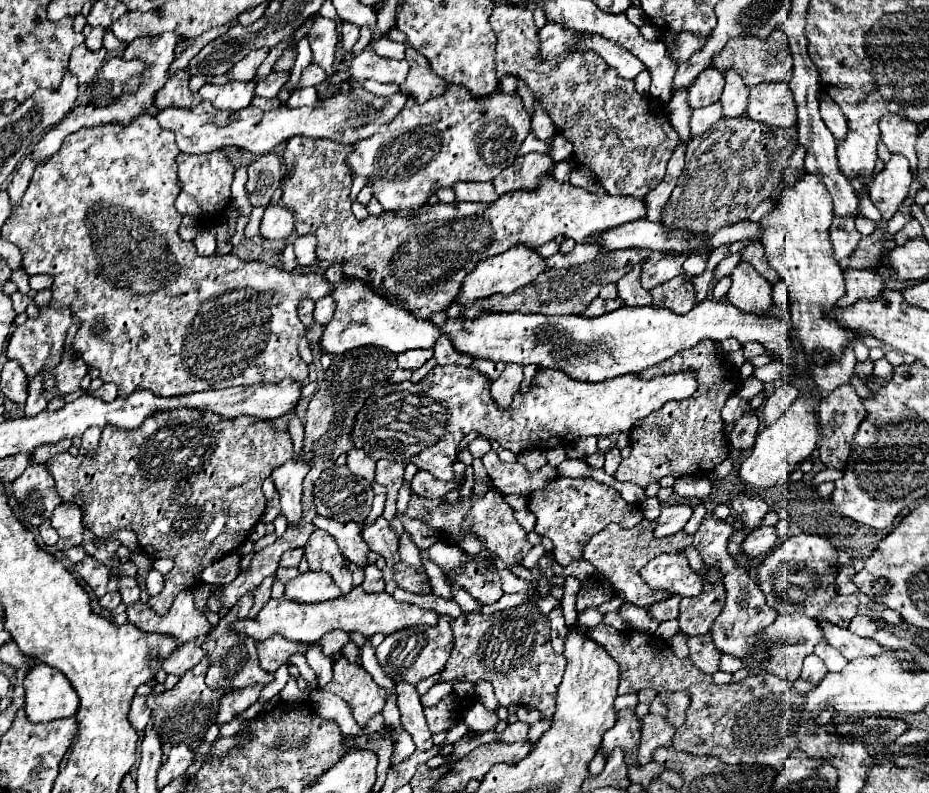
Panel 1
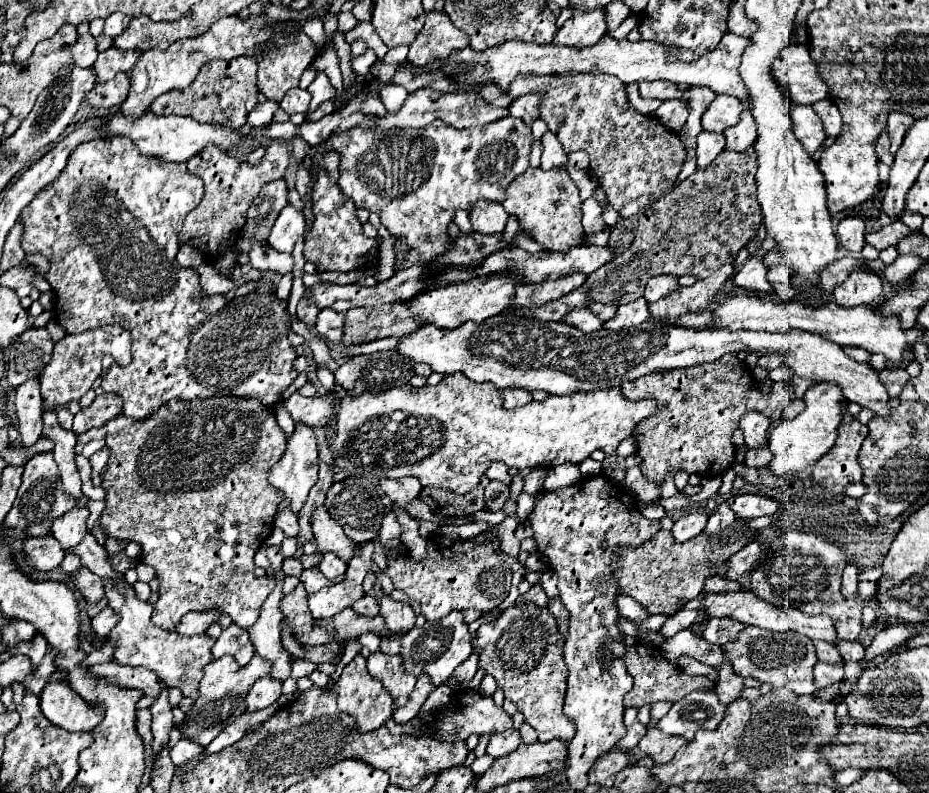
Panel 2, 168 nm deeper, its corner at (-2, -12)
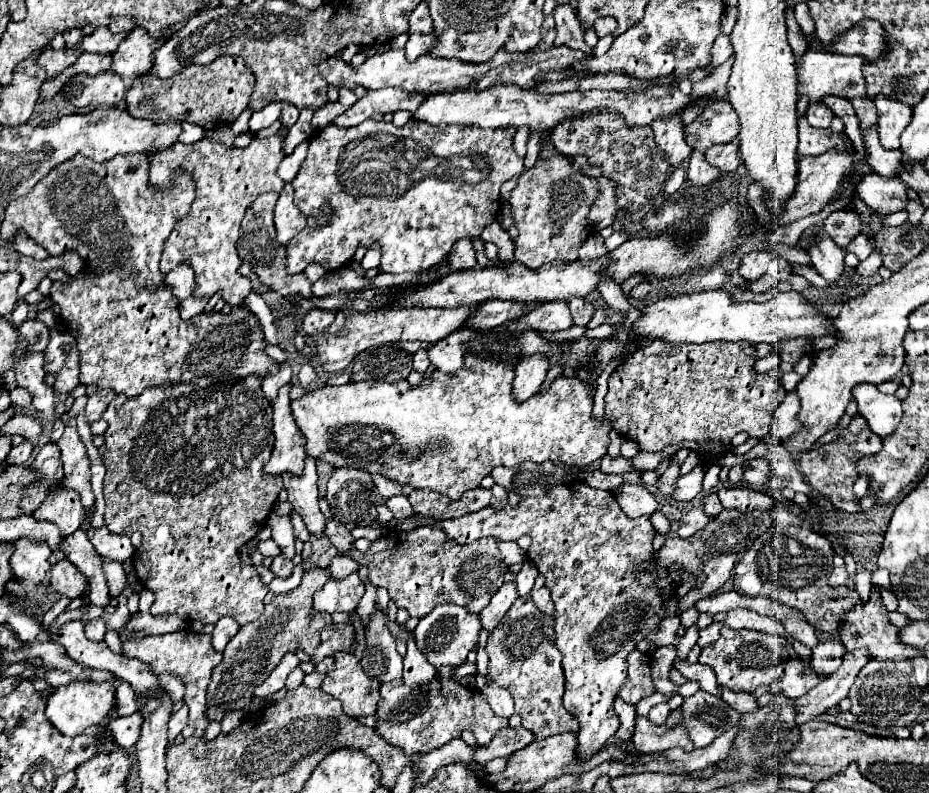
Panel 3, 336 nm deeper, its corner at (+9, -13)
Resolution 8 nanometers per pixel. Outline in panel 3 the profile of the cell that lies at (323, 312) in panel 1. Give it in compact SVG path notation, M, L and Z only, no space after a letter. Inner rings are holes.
M310 310L310 314L302 318L302 332L312 340L318 334L322 334L322 330L328 330L332 322L334 322L332 310Z

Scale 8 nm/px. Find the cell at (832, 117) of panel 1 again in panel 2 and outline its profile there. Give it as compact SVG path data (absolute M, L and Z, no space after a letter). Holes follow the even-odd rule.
M823 99L823 101L817 101L817 105L813 105L813 109L821 117L825 133L831 137L837 137L841 133L841 125L843 125L837 105L831 99Z

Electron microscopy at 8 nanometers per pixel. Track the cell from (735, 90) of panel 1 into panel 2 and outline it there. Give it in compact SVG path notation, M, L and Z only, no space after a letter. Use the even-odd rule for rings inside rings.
M745 109L741 113L739 125L735 125L733 129L727 129L723 133L725 141L727 141L725 149L727 151L745 151L745 149L749 149L755 143L755 139L757 139L757 131L755 129L757 129L755 121L753 121L749 109Z

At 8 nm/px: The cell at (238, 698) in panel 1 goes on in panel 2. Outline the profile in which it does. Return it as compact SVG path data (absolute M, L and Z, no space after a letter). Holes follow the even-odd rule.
M263 677L263 679L255 681L255 685L251 687L251 691L247 695L249 711L265 709L271 703L275 703L279 697L281 697L281 681L275 681L273 677Z

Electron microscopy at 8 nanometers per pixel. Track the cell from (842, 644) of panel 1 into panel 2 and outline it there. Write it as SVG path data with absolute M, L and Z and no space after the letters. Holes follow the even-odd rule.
M737 591L737 593L725 593L725 595L715 595L715 593L707 593L703 599L703 609L709 611L711 617L733 617L745 625L757 625L757 627L765 627L765 629L773 629L773 631L799 631L803 635L809 635L811 639L821 637L827 641L835 641L835 627L833 621L827 615L807 615L801 613L797 609L785 609L785 607L775 607L759 597L755 597L751 591Z

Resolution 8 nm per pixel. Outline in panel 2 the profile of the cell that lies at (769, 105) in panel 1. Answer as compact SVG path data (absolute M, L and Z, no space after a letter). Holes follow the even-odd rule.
M791 103L791 117L795 125L795 135L803 143L809 155L813 155L823 143L823 125L811 105Z

